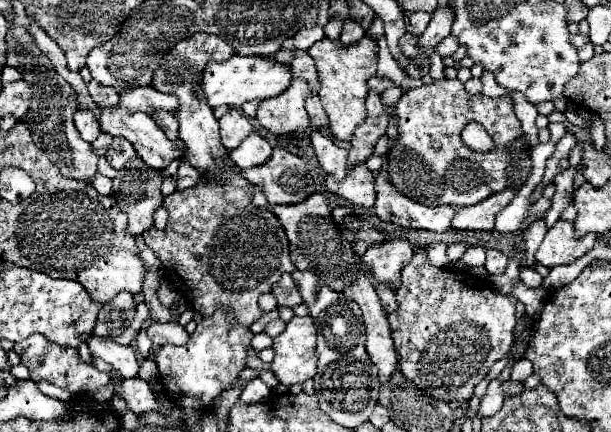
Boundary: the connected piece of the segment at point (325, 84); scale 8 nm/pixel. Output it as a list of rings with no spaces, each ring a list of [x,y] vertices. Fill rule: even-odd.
[[[363,36],[359,42],[343,46],[337,40],[323,38],[309,48],[309,56],[315,60],[319,70],[319,98],[327,112],[331,134],[339,140],[349,140],[357,124],[365,118],[365,96],[367,96],[367,80],[377,70],[377,42],[369,36]]]

